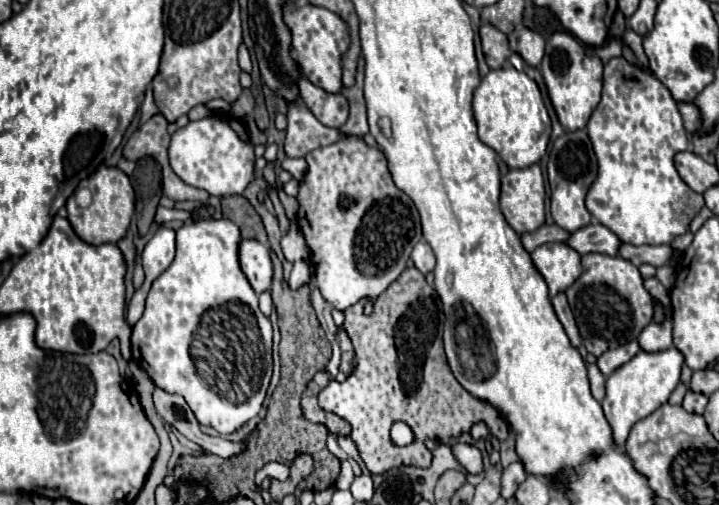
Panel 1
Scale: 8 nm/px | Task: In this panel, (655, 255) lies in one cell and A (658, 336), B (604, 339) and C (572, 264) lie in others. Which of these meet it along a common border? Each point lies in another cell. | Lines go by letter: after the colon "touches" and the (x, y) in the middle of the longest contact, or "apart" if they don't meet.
A: apart
B: touches (627, 260)
C: apart

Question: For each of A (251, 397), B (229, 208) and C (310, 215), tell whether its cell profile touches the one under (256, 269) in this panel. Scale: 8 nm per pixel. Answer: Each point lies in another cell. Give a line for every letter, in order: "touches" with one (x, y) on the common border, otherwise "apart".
A: touches (242, 270)
B: touches (254, 239)
C: apart

